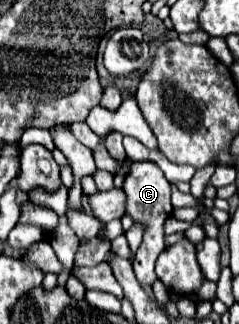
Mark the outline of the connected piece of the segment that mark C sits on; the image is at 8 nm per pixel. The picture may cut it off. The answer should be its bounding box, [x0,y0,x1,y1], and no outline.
[124,162,172,286]

